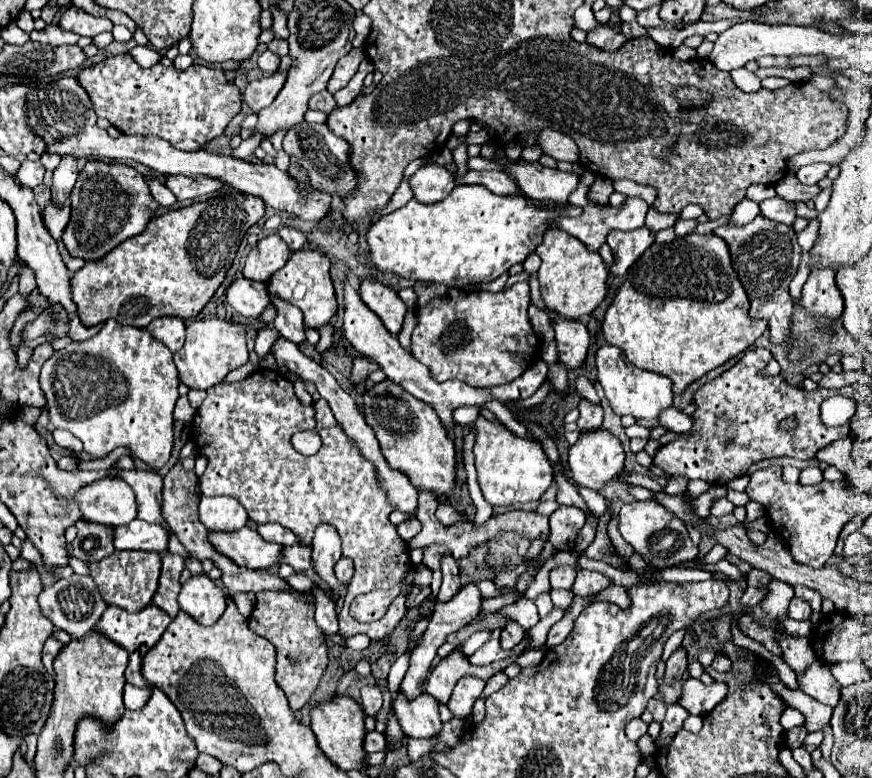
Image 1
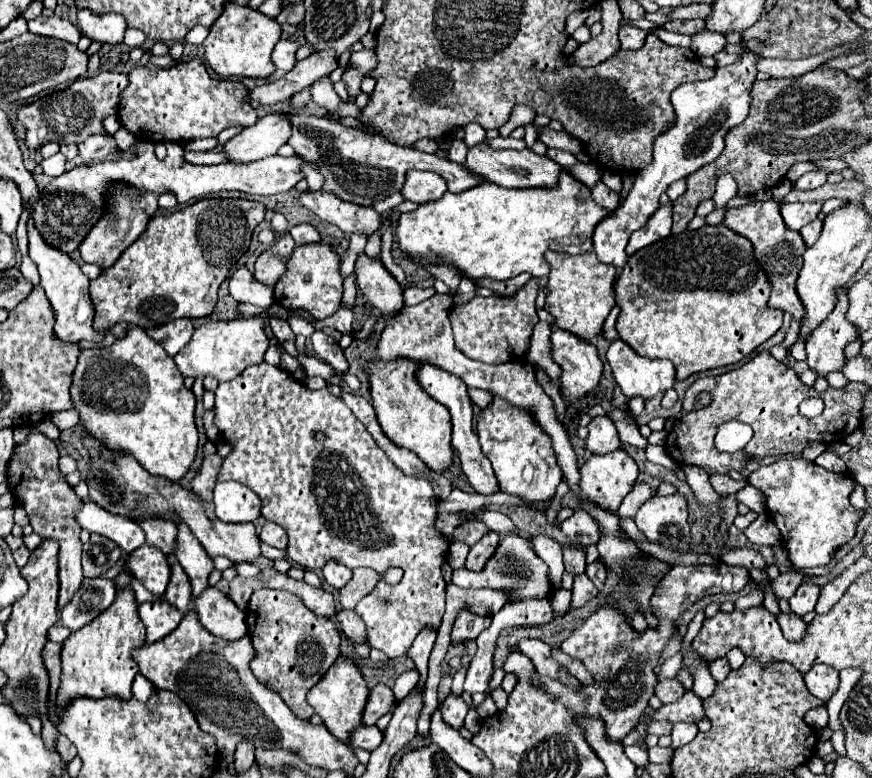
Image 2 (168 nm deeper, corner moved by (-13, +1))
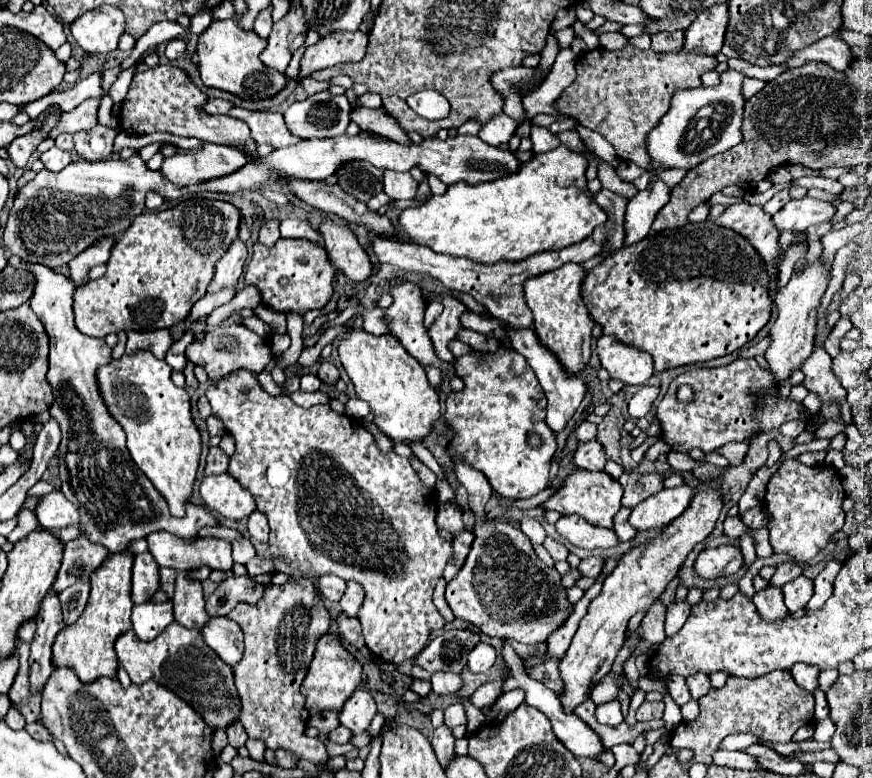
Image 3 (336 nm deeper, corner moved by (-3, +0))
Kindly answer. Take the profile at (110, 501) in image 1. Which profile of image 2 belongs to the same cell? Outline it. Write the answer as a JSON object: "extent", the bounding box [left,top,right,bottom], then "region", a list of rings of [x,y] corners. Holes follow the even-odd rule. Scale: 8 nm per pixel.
{"extent":[139,520,177,556],"region":[[[143,520],[139,524],[145,532],[145,540],[149,546],[159,548],[165,556],[173,556],[177,550],[177,526],[171,520]]]}

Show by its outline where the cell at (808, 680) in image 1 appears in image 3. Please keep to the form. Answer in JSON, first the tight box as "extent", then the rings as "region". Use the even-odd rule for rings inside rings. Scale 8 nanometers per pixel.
{"extent":[791,663,819,693],"region":[[[797,663],[797,665],[793,665],[791,675],[793,675],[795,683],[797,683],[801,689],[809,691],[809,693],[815,693],[815,689],[819,687],[819,681],[817,681],[817,677],[819,677],[819,669],[817,669],[815,665]]]}

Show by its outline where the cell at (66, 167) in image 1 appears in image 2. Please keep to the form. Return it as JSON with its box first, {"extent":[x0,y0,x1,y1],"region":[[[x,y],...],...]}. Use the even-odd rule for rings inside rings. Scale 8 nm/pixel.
{"extent":[79,134,119,162],"region":[[[93,134],[79,144],[79,156],[83,156],[85,162],[105,160],[117,152],[119,152],[119,148],[111,134]]]}

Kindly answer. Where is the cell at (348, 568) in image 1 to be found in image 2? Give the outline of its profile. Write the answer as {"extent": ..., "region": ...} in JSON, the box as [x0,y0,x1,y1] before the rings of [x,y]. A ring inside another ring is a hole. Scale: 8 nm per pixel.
{"extent":[339,568,379,608],"region":[[[357,568],[353,570],[351,582],[339,592],[339,600],[343,608],[355,608],[363,596],[367,596],[375,584],[379,582],[379,574],[369,568]]]}

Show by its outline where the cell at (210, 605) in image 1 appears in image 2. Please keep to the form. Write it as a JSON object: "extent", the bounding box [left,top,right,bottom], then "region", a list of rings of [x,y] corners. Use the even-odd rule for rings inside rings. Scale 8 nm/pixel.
{"extent":[195,588,247,642],"region":[[[207,588],[207,592],[195,600],[195,610],[199,622],[217,638],[233,642],[247,634],[245,612],[231,604],[227,594],[219,592],[217,588]]]}

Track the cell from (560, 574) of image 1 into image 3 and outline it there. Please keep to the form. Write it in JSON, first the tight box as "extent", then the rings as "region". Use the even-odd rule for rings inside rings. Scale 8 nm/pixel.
{"extent":[543,537,569,561],"region":[[[547,537],[547,539],[545,539],[543,547],[549,551],[549,555],[551,555],[555,561],[565,561],[565,559],[567,559],[567,555],[569,555],[567,547],[565,547],[563,543],[559,543],[559,541],[555,541],[555,539],[551,539],[551,537]]]}

